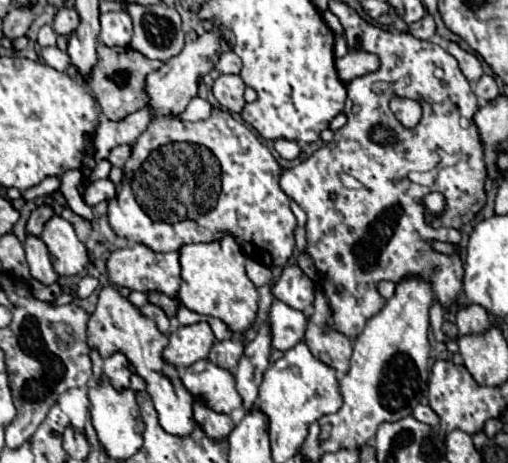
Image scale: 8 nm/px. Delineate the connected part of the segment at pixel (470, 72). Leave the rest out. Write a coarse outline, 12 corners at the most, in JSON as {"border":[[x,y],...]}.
{"border":[[448,41],[448,53],[456,57],[468,81],[484,73],[480,59],[464,51],[456,41]]}

